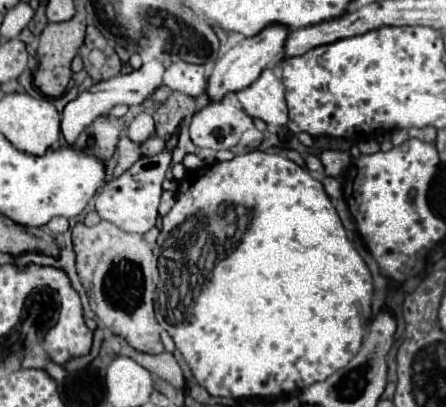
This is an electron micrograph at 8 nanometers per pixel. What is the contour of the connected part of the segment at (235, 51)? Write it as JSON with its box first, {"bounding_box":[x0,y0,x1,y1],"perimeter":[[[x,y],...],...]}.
{"bounding_box":[206,26,288,102],"perimeter":[[[268,26],[266,30],[262,30],[260,34],[252,36],[252,38],[244,38],[240,44],[236,44],[232,50],[228,50],[218,64],[214,66],[210,78],[208,78],[208,86],[206,86],[206,96],[210,102],[220,102],[226,94],[230,92],[240,92],[246,86],[250,86],[260,74],[262,70],[268,68],[268,64],[276,64],[276,60],[282,56],[284,52],[284,40],[288,36],[286,26]]]}

